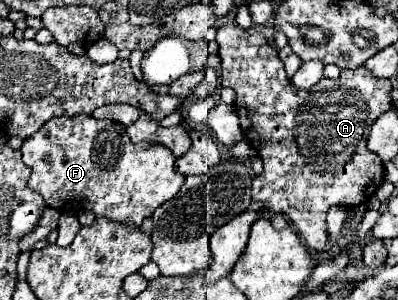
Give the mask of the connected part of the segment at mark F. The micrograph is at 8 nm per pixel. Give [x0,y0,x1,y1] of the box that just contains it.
[20,115,184,225]

